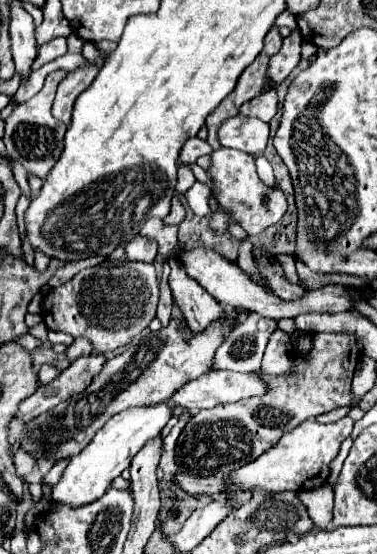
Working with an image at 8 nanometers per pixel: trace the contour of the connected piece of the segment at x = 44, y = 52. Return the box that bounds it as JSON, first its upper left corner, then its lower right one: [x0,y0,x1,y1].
[31,37,67,71]

